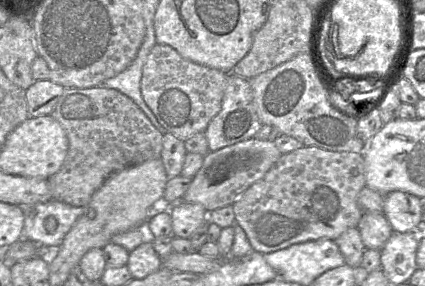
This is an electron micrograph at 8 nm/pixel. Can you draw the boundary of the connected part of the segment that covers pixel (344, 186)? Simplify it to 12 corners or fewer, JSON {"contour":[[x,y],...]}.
{"contour":[[302,146],[235,199],[262,254],[357,228],[360,153]]}

